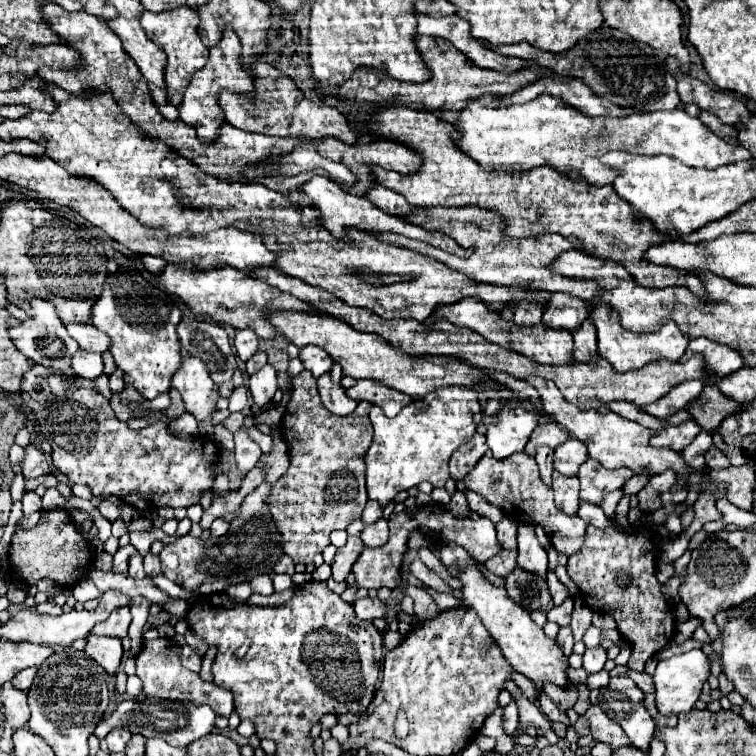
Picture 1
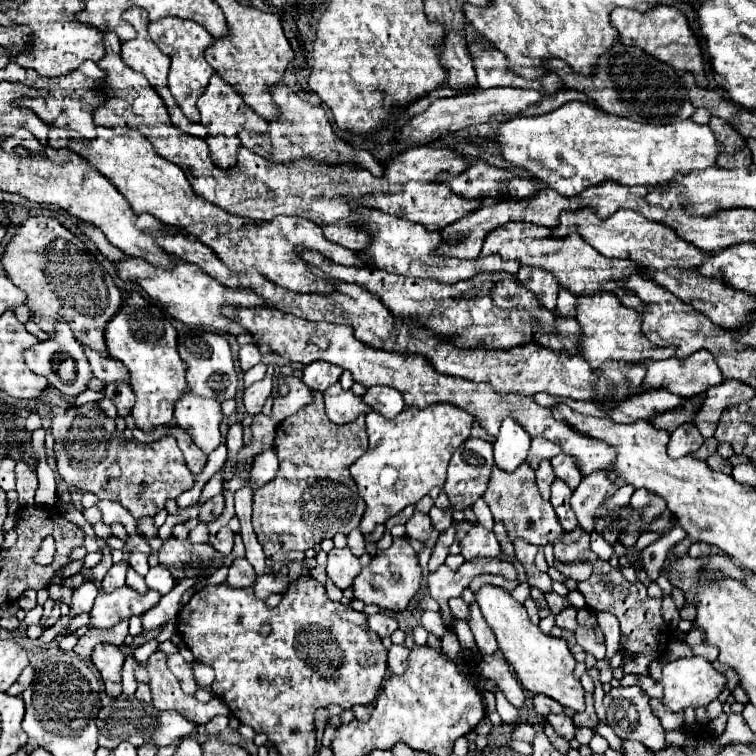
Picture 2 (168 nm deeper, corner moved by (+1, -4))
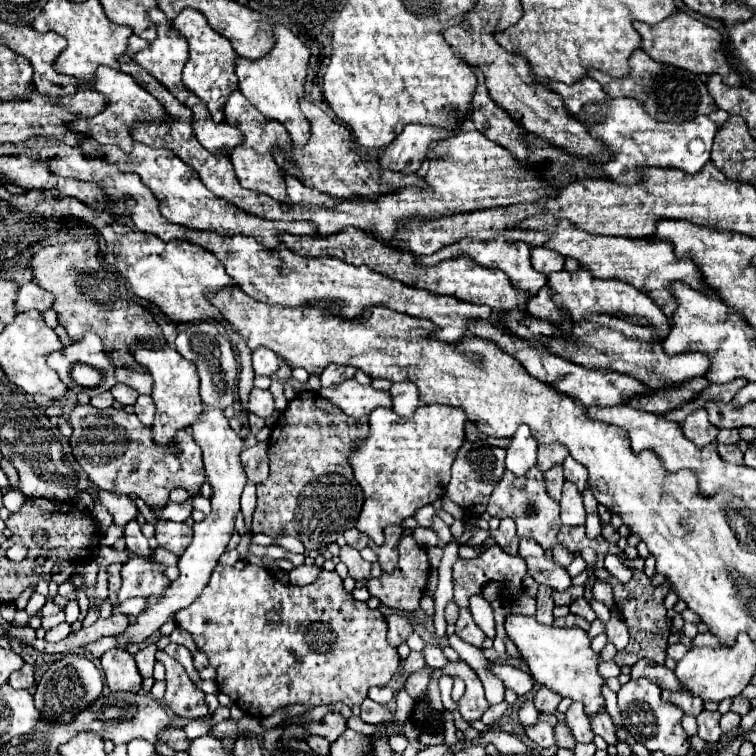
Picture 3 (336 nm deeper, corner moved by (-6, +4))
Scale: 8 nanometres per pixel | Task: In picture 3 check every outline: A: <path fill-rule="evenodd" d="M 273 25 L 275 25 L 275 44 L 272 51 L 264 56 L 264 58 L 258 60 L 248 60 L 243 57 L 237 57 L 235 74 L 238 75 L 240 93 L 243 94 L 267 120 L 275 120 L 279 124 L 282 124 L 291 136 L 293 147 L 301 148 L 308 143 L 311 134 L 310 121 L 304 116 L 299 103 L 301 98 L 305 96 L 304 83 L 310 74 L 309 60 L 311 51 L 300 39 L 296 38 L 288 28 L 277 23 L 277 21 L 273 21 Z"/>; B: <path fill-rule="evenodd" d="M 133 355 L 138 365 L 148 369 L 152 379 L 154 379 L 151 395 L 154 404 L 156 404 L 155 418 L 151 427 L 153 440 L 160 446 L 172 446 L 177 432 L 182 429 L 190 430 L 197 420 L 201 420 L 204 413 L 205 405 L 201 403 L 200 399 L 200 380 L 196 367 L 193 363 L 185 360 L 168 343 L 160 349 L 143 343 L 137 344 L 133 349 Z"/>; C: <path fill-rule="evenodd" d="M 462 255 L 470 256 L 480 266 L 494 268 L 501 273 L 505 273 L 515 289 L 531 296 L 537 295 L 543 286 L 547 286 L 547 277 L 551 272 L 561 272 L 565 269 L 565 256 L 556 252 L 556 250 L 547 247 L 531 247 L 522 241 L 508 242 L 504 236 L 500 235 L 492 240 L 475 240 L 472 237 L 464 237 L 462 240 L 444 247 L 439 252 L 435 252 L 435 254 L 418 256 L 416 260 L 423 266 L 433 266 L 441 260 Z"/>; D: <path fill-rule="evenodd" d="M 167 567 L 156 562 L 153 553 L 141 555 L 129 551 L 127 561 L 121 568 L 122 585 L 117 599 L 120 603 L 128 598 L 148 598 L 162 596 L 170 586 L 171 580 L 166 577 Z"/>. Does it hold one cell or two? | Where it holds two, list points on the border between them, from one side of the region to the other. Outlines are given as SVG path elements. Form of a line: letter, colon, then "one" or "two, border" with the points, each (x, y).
A: one
B: one
C: two, border (531, 247), (531, 265), (547, 276)
D: one

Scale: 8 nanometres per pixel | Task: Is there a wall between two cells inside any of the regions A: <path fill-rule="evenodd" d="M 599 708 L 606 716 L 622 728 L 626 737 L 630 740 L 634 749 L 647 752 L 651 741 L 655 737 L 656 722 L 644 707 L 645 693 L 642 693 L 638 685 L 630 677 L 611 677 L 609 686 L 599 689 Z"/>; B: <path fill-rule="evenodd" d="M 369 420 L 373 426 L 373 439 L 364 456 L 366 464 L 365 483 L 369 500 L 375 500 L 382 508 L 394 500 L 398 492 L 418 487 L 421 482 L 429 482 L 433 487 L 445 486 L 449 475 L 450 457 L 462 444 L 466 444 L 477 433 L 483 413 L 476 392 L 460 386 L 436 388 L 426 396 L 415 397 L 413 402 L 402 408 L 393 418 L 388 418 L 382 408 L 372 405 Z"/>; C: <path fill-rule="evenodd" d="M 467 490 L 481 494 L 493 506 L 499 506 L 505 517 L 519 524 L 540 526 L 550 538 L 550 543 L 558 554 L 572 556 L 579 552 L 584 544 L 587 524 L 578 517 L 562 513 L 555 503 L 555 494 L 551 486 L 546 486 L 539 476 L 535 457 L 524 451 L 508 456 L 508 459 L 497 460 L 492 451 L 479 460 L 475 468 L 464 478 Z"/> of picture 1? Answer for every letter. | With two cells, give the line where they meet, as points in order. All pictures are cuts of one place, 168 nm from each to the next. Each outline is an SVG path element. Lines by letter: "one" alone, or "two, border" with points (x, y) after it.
A: one
B: one
C: one

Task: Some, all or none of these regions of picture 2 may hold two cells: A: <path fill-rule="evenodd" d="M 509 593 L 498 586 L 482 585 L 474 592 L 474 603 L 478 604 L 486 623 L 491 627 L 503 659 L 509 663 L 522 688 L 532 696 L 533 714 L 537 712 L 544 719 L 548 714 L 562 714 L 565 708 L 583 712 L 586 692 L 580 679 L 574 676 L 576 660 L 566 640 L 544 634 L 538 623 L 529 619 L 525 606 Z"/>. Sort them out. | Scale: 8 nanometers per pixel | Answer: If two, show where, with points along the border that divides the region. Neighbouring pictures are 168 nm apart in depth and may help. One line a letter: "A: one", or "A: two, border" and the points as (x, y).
A: two, border (532, 696), (534, 694), (549, 695), (565, 707)

